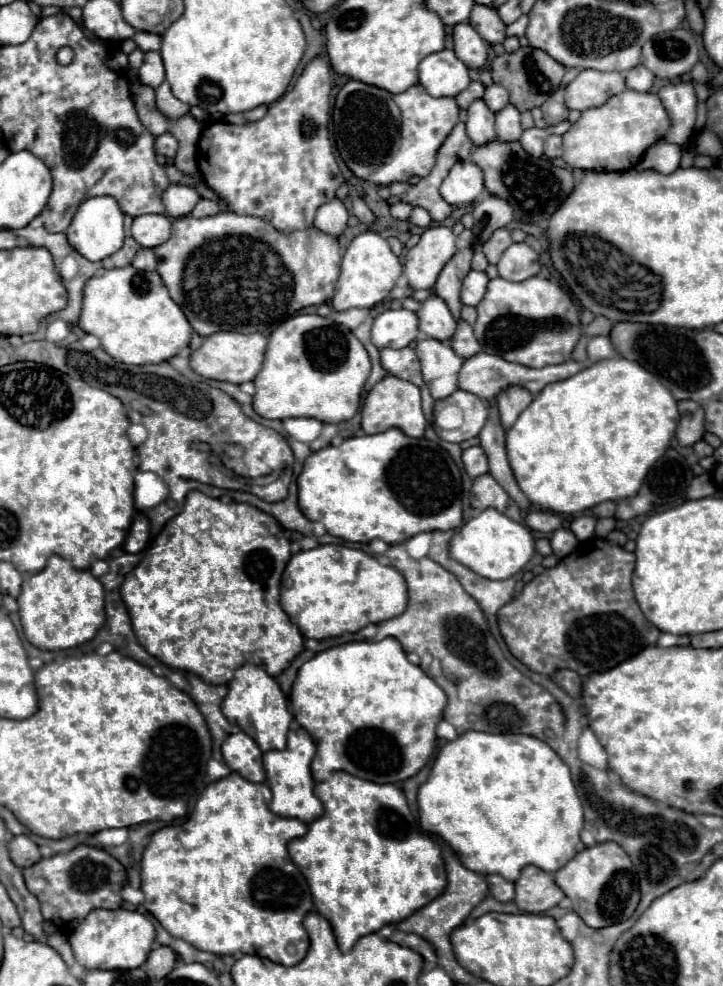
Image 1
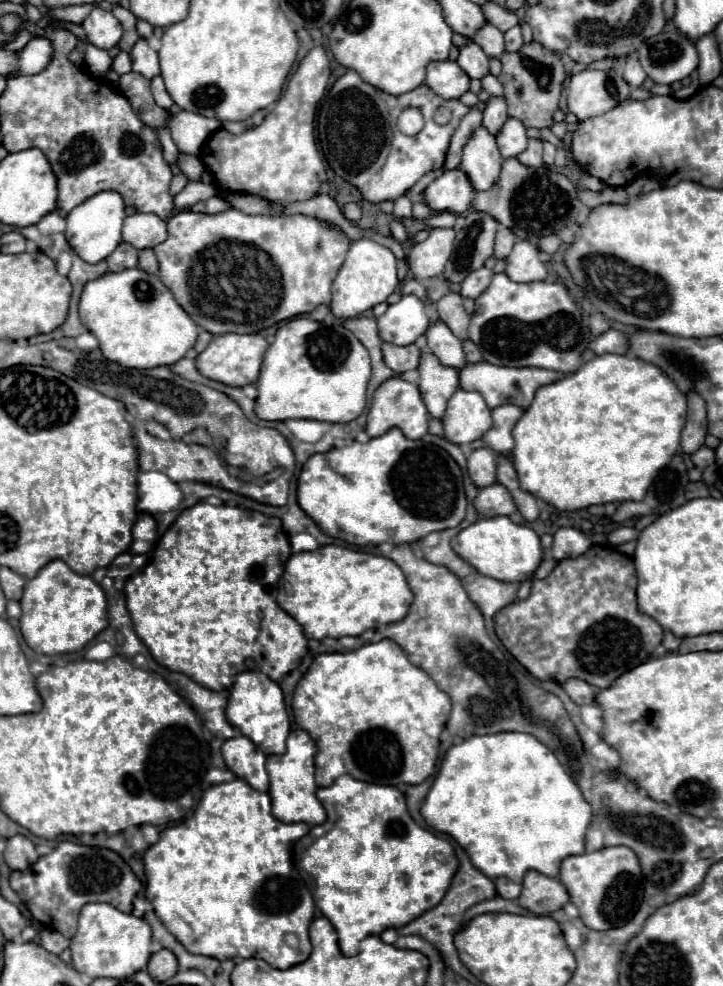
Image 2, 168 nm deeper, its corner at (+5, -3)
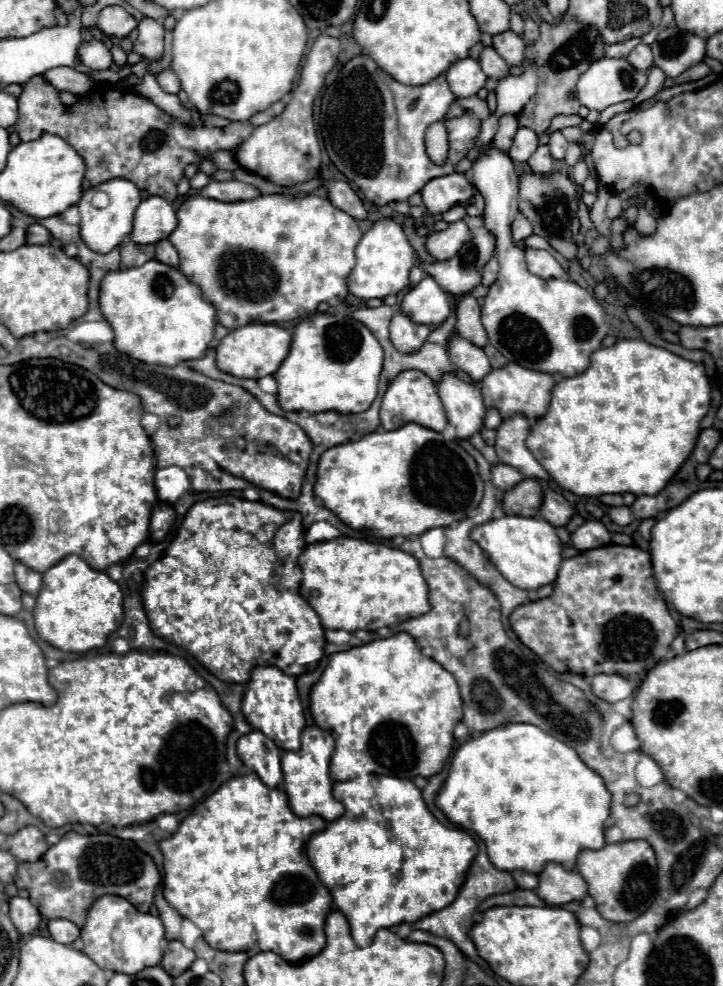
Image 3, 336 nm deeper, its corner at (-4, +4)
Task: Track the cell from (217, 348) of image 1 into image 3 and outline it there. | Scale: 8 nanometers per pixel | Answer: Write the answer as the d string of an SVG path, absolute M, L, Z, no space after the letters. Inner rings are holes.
M248 323L244 327L230 331L220 341L220 345L216 347L216 365L224 373L244 379L260 379L266 375L274 375L284 357L288 355L290 343L292 333L286 331L284 327L278 327L274 323Z

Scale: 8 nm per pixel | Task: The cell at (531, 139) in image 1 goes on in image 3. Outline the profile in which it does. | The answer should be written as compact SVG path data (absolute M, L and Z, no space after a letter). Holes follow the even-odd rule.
M540 145L536 149L536 153L528 159L528 167L532 169L532 173L550 173L552 171L552 155L548 151L548 145Z

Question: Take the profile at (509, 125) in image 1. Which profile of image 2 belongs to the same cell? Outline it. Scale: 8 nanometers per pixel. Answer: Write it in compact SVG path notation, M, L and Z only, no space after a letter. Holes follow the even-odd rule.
M507 118L507 122L497 134L497 146L503 158L521 154L527 148L527 134L525 134L523 122L515 118Z

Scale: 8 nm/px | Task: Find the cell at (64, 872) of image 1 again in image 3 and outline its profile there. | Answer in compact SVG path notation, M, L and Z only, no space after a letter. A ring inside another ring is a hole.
M68 831L44 853L44 857L34 863L20 863L14 883L18 889L26 889L30 893L30 901L38 907L42 917L68 919L82 927L90 905L102 895L120 895L146 913L160 879L160 871L152 857L134 841L102 833L80 835L76 831Z

